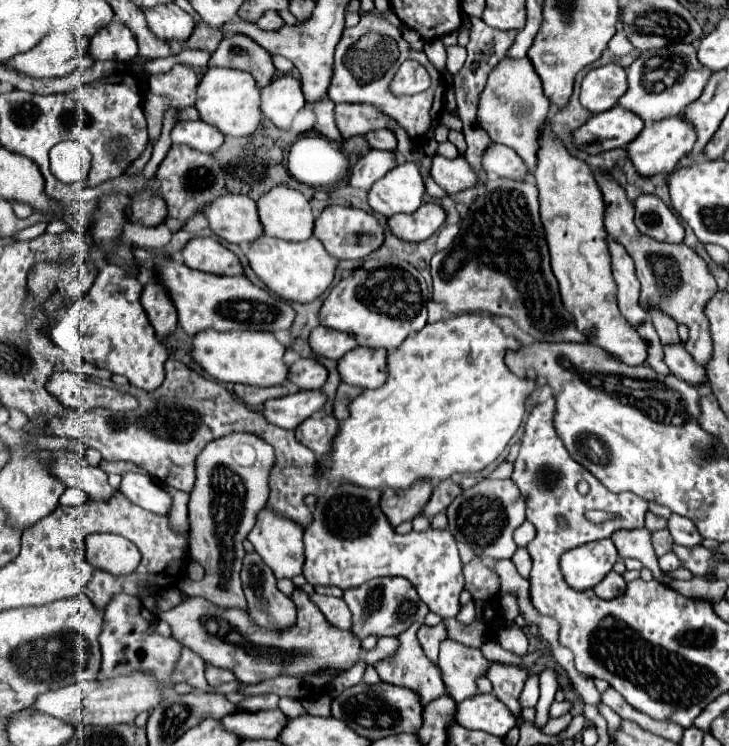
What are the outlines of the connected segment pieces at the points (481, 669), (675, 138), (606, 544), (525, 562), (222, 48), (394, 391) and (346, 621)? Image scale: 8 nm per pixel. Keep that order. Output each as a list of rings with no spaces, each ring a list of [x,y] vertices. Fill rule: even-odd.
[[[443,640],[439,646],[439,670],[447,688],[447,694],[455,702],[463,702],[477,692],[475,680],[485,674],[489,660],[483,658],[479,648],[459,644],[455,640]]]
[[[671,116],[663,118],[663,122],[653,122],[651,126],[643,128],[643,134],[639,134],[639,138],[627,144],[625,150],[631,164],[641,176],[655,176],[661,172],[669,174],[677,166],[677,162],[693,148],[693,144],[695,144],[693,128],[681,116]]]
[[[597,540],[561,556],[561,572],[565,582],[575,590],[587,590],[597,586],[607,572],[611,572],[617,560],[617,548],[611,540]]]
[[[517,548],[517,552],[513,554],[513,564],[517,568],[517,572],[523,576],[523,578],[529,578],[529,572],[531,572],[531,556],[525,548]]]
[[[245,34],[223,38],[209,58],[209,68],[213,66],[249,72],[261,88],[267,86],[277,74],[277,68],[273,66],[273,56]]]
[[[473,312],[459,314],[459,316],[453,316],[447,320],[439,320],[435,324],[425,324],[423,330],[415,332],[397,350],[387,354],[387,380],[385,380],[385,384],[375,388],[375,390],[363,390],[355,400],[351,400],[349,418],[341,422],[339,432],[335,436],[335,440],[331,442],[331,452],[319,458],[319,476],[323,476],[327,482],[335,482],[335,484],[349,482],[349,484],[355,484],[359,488],[371,488],[371,490],[391,488],[395,492],[401,492],[401,490],[407,490],[409,486],[413,486],[417,480],[439,482],[439,480],[451,478],[451,474],[467,474],[467,472],[483,470],[485,466],[489,466],[491,462],[497,460],[497,456],[503,452],[503,448],[507,446],[511,436],[519,430],[521,420],[525,416],[525,398],[527,398],[527,394],[531,394],[537,388],[535,380],[529,380],[529,378],[521,380],[503,362],[505,350],[517,348],[517,346],[519,346],[519,342],[511,336],[505,336],[503,330],[497,324],[493,324],[491,316],[479,314],[479,312],[477,314],[473,314]]]
[[[313,592],[313,594],[311,594],[311,600],[317,604],[317,608],[325,614],[325,618],[327,618],[331,624],[335,624],[335,626],[339,626],[339,628],[343,628],[343,630],[351,628],[351,610],[347,608],[347,604],[345,604],[341,598],[321,596],[321,594]]]

